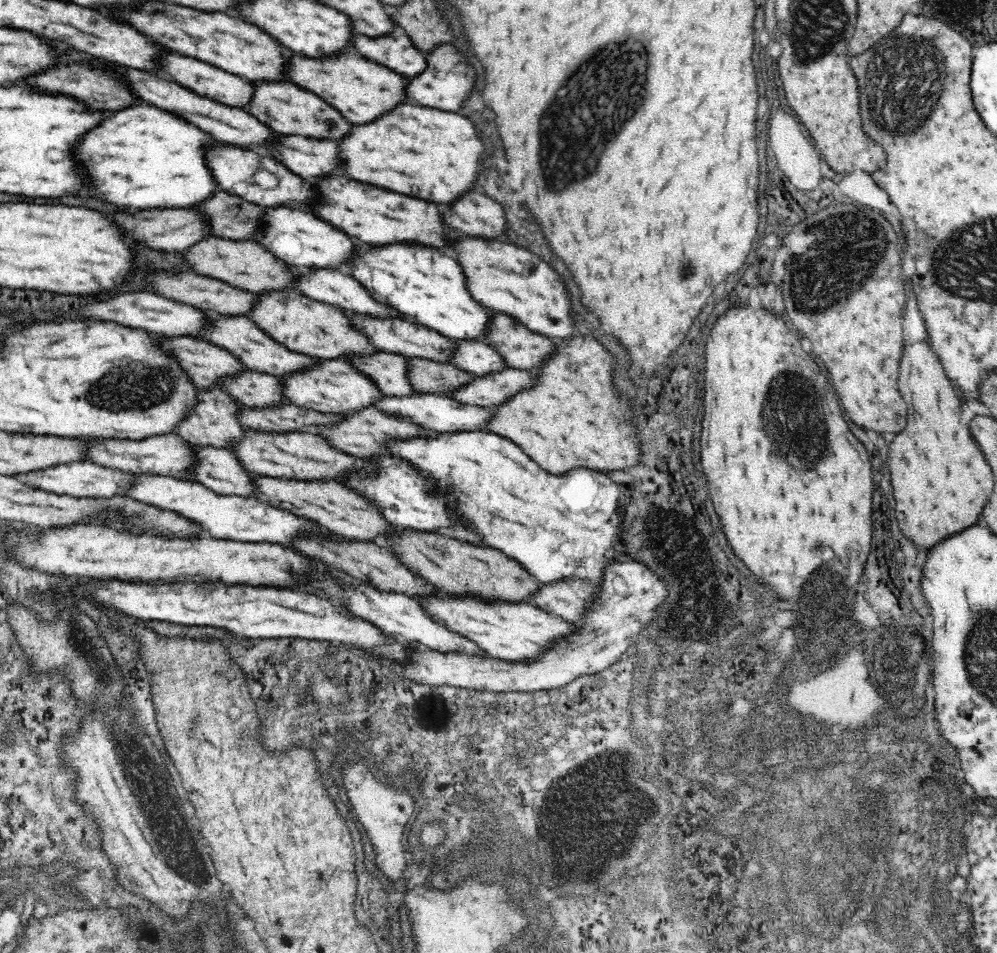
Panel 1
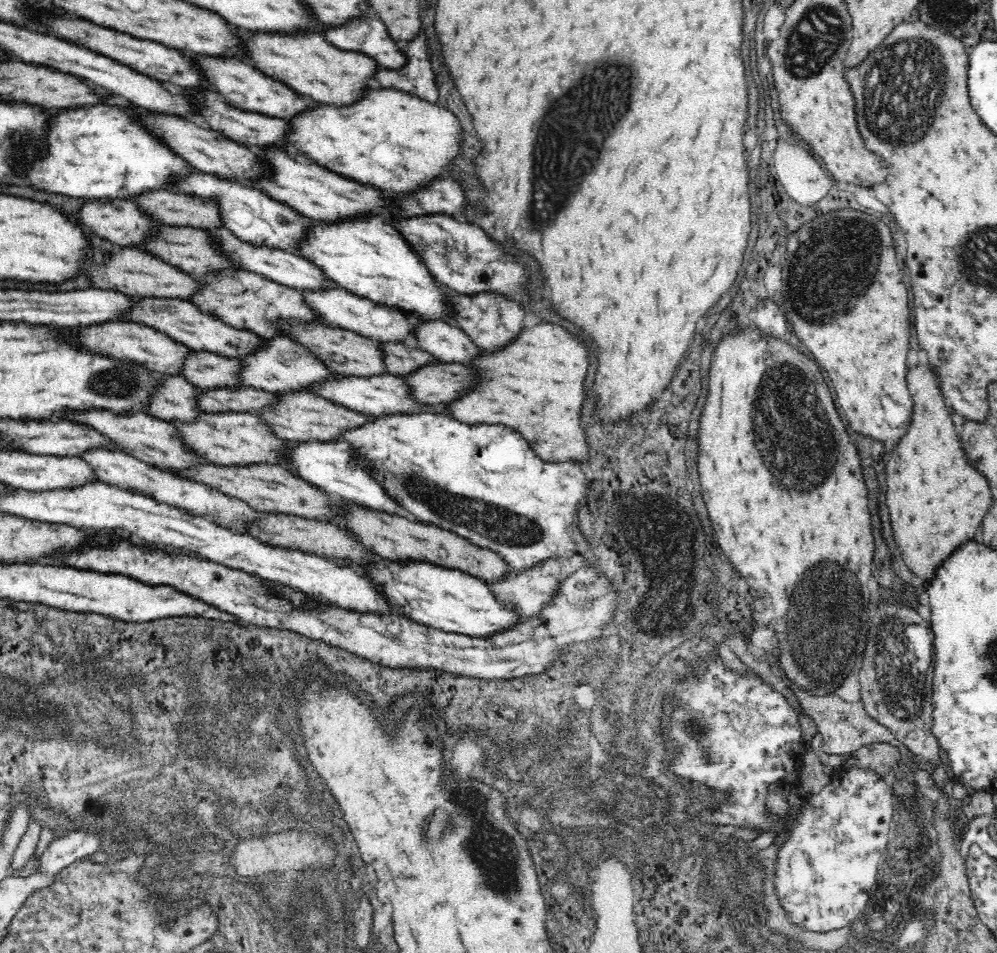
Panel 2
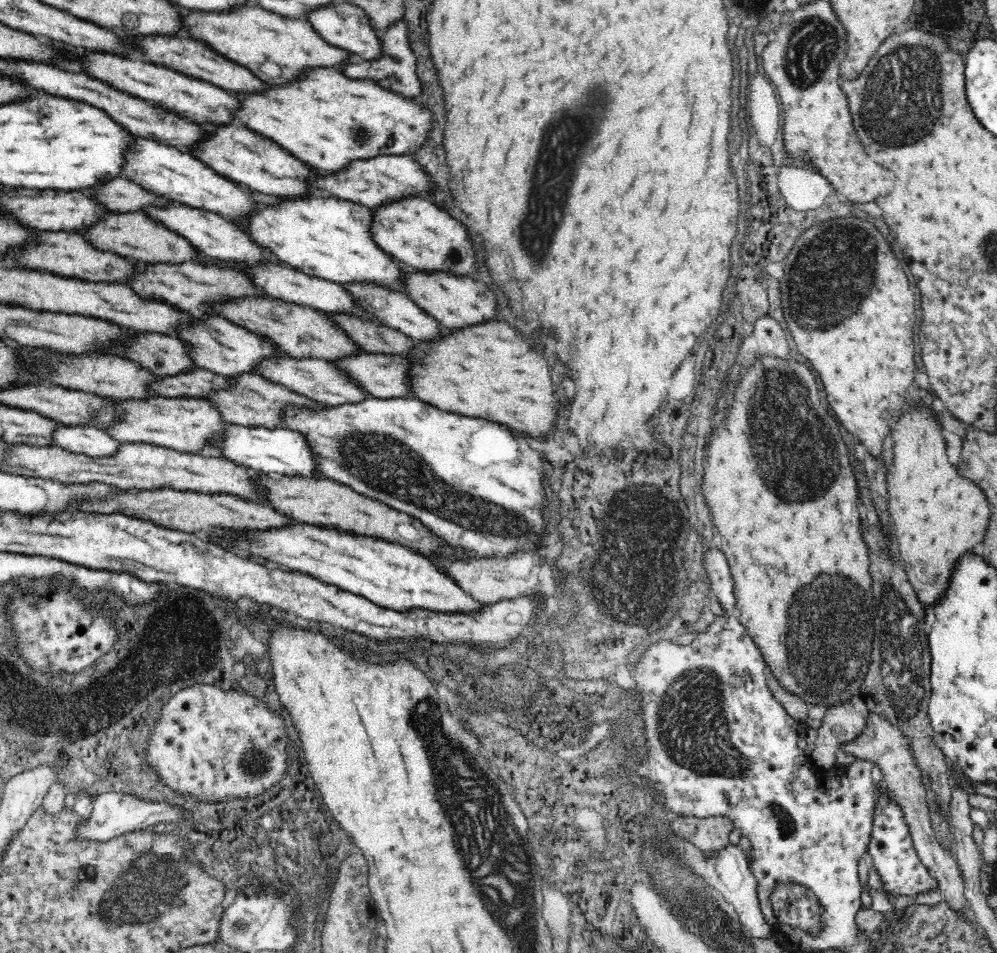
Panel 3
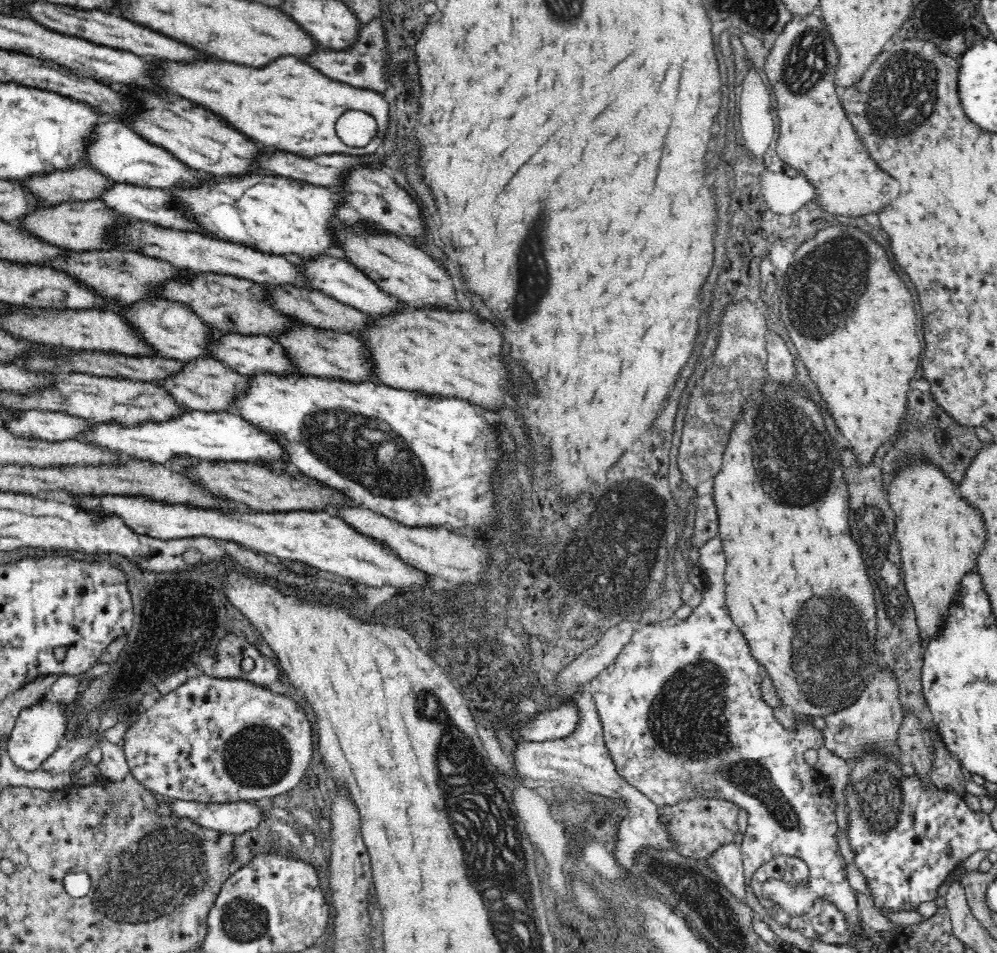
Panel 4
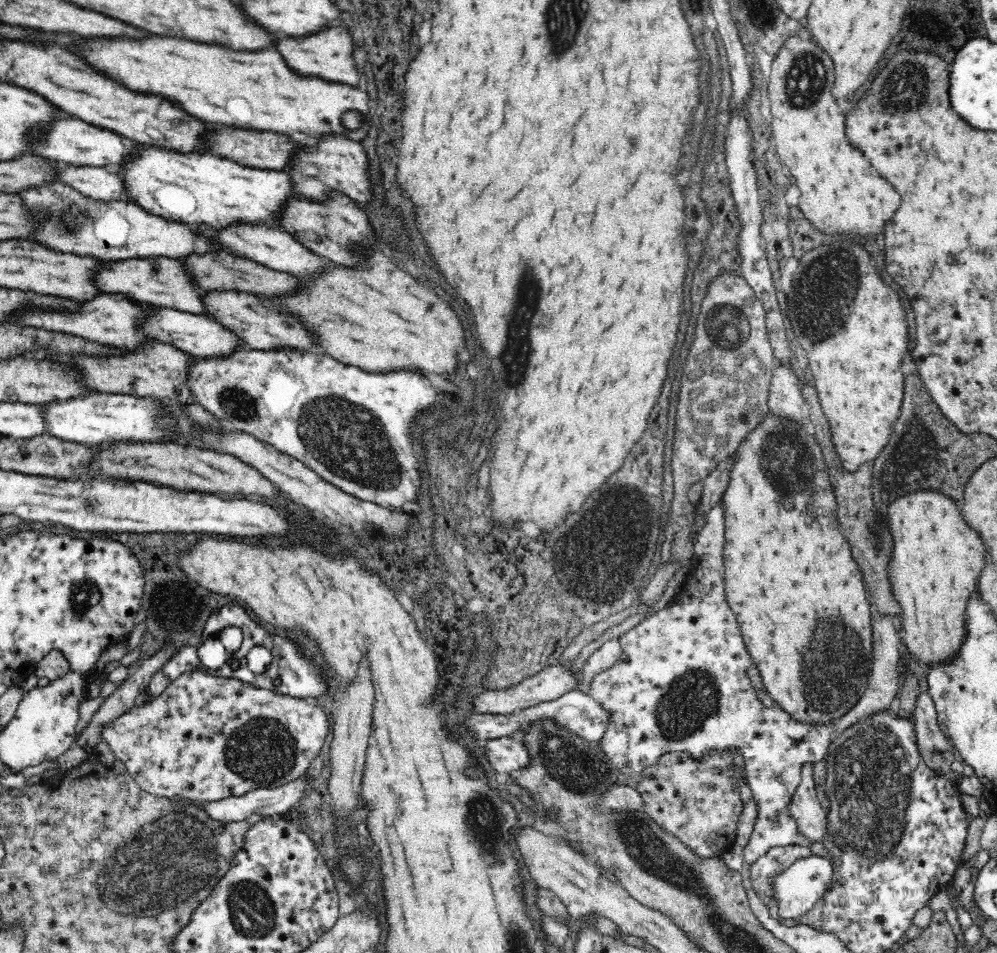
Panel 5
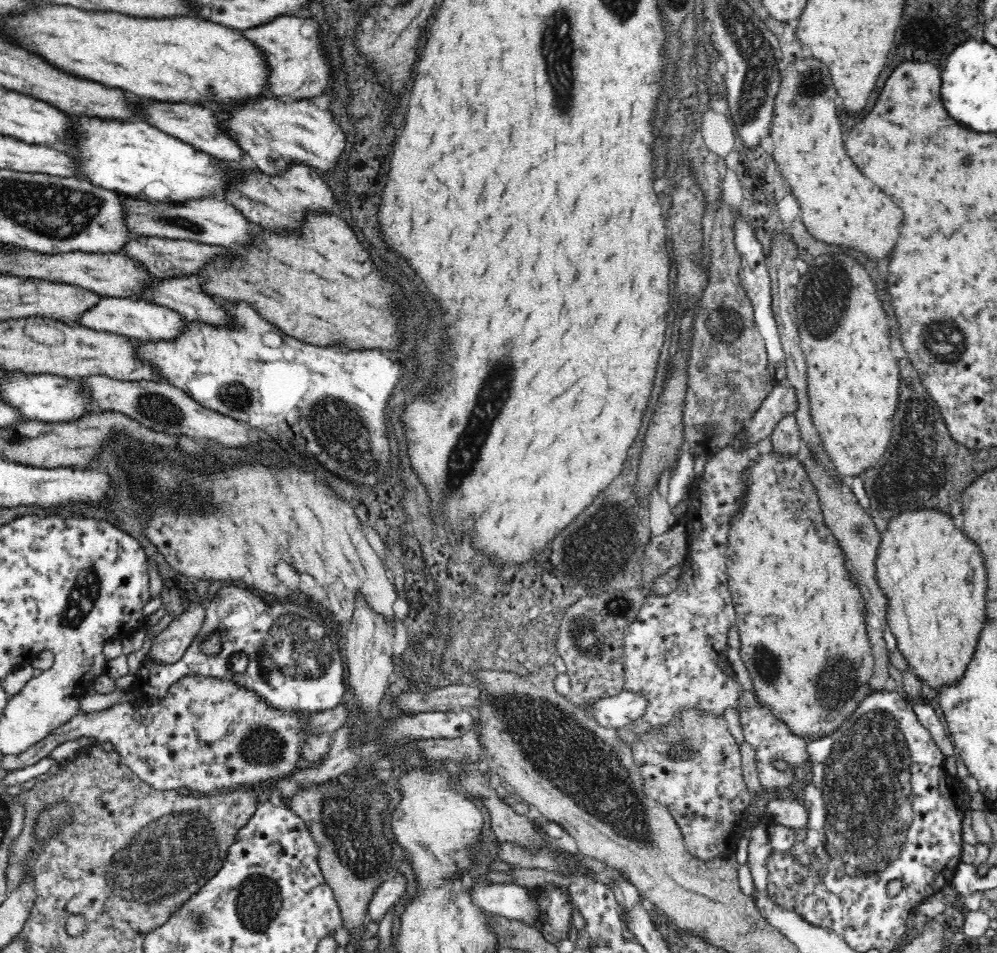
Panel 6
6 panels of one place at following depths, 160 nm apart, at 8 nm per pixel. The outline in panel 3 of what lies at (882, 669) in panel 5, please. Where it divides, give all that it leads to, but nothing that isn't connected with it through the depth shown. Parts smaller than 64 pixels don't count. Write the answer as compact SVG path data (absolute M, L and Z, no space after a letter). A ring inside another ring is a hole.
M869 713L866 731L856 740L844 743L841 749L852 752L858 759L871 760L881 768L884 788L889 792L890 798L894 799L898 807L900 807L902 819L908 825L912 844L916 849L920 863L938 881L941 896L944 896L944 900L950 905L950 908L954 909L954 911L963 911L968 915L972 915L968 906L968 899L965 897L964 881L956 859L937 839L937 834L932 828L928 794L922 782L923 778L920 769L916 761L914 761L912 753L910 753L910 738L906 737L902 731L887 722L879 714Z

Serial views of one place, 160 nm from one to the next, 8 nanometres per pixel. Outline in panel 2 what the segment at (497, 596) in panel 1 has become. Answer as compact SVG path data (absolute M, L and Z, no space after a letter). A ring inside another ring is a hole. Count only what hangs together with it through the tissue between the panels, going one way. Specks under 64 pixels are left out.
M346 501L343 515L338 520L334 520L334 523L347 528L366 548L387 562L434 564L439 568L464 572L483 580L488 585L490 582L506 580L510 576L510 572L515 571L498 553L489 548L480 548L469 540L438 528L436 525L411 522L400 515L371 511L366 507L356 505L356 503Z

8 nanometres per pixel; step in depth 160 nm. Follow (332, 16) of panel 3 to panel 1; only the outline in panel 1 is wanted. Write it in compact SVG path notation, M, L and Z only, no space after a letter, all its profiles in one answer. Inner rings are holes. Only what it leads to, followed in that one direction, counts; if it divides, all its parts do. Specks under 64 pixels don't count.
M398 26L395 33L383 37L358 35L353 40L357 54L404 77L414 78L426 72L426 53L418 48L407 32Z

